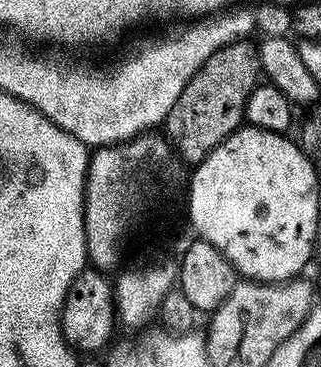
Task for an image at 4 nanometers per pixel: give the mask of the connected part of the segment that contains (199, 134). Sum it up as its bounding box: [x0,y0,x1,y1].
[163,39,262,167]

